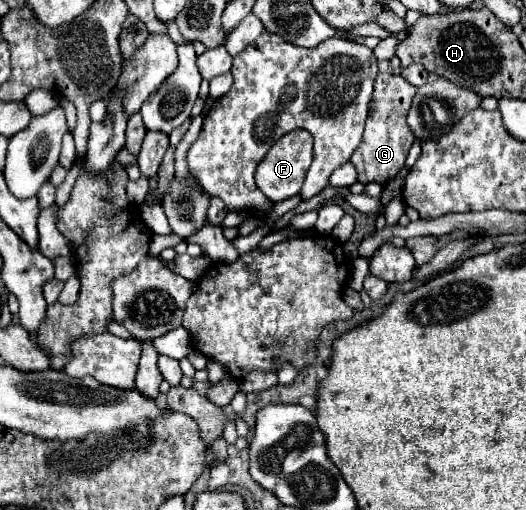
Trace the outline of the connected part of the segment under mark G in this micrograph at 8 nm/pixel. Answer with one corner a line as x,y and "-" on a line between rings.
377,74
363,142
351,154
351,160
349,160
355,166
361,184
377,182
383,186
385,182
395,178
395,174
405,166
407,152
415,140
411,128
407,128
407,112
411,108
411,100
415,98
415,92
417,92
417,88
413,84
407,84
407,80
403,80
403,76

